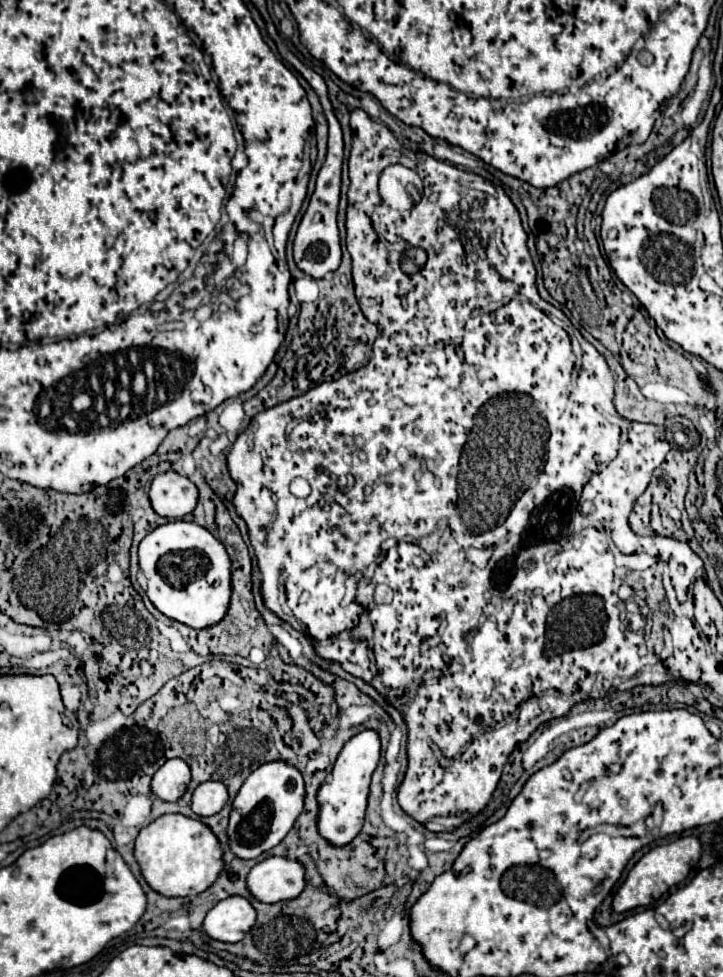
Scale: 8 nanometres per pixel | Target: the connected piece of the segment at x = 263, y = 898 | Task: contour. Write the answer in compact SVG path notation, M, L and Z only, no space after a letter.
M273 856L255 864L247 876L247 888L251 896L265 904L291 900L301 894L303 886L303 866L281 856Z

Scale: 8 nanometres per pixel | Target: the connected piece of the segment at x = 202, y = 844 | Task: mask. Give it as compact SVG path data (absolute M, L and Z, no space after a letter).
M165 814L139 830L135 840L135 858L151 890L161 896L197 896L207 890L223 870L223 852L211 830L183 814Z

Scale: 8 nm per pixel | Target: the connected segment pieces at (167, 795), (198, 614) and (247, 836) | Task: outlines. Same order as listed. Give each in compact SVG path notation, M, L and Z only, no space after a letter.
M181 758L167 760L151 780L151 792L161 798L163 802L175 802L187 790L191 780L189 766Z
M167 522L139 544L139 568L147 576L147 596L171 620L195 630L209 628L227 612L231 596L231 564L223 544L195 522Z
M269 762L253 770L233 800L227 826L231 852L241 860L251 860L275 848L293 828L293 822L303 810L303 798L303 776L293 766L287 766L285 762Z

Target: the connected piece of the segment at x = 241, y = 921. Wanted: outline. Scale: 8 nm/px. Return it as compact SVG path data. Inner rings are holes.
M231 896L215 904L203 922L203 932L219 942L239 942L255 924L253 906L241 898Z

